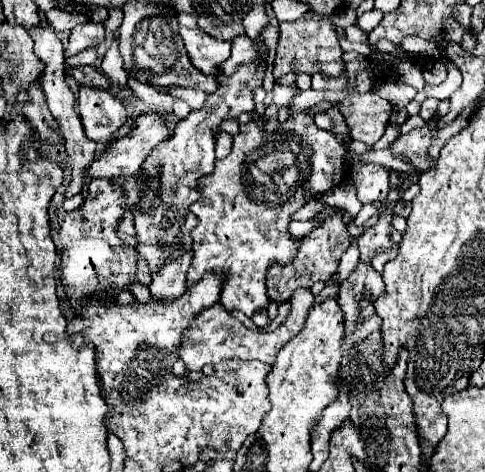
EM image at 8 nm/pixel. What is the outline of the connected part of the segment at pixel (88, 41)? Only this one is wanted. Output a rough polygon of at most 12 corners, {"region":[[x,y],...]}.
{"region":[[102,23],[72,29],[66,57],[98,47],[106,37]]}

